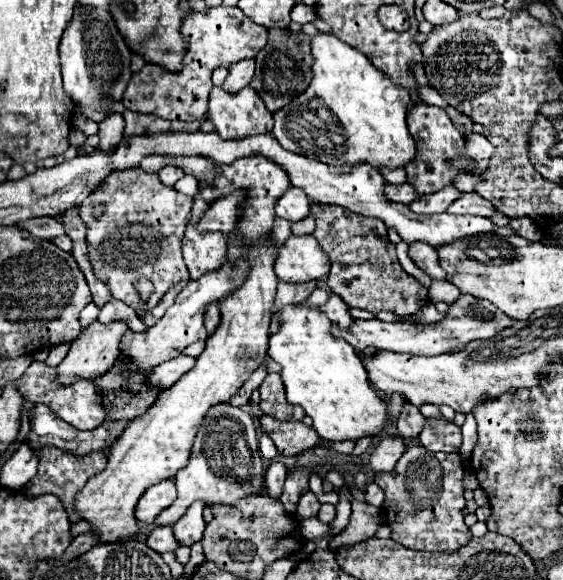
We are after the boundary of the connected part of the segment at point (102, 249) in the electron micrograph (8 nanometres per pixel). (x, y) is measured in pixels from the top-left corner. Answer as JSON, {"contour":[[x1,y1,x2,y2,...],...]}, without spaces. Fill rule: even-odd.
{"contour":[[141,168,113,172,111,176,107,176,107,180,101,184,99,190,95,190,87,200,83,200,83,204,79,204,79,216,87,224,87,250,89,250,87,254,91,260,91,268,95,270,95,276,109,286,113,298,123,300,127,306,135,310,141,308,149,312,161,302,163,294,171,286,179,284,181,280,189,280,189,272,181,256,181,240,185,234,187,216,191,216,191,204,193,196,179,194,175,188,161,184,157,174,147,174],[97,202,103,202,107,206,107,212,99,220,93,218,93,206],[139,276,145,276,155,284,155,292,147,302,141,302,135,290,135,280]]}

